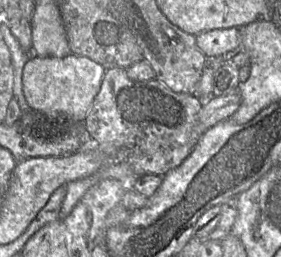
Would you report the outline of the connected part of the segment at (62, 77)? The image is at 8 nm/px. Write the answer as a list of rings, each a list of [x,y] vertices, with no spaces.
[[[70,53],[64,58],[31,55],[22,73],[23,93],[28,105],[44,113],[62,113],[84,121],[98,94],[106,69],[88,57]]]

